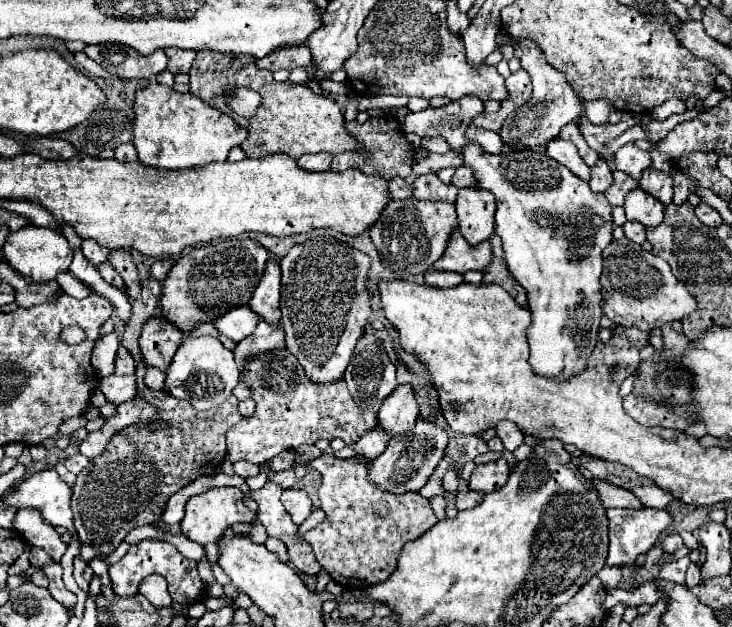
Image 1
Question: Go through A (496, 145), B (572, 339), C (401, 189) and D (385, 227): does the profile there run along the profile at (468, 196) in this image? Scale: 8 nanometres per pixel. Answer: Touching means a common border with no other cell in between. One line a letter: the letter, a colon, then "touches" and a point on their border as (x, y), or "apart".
A: apart
B: touches (494, 204)
C: apart
D: touches (456, 216)

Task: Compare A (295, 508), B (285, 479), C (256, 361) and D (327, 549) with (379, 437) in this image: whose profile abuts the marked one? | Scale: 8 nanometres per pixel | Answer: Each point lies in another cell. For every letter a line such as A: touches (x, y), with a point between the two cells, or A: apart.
A: apart
B: apart
C: touches (365, 432)
D: touches (364, 456)

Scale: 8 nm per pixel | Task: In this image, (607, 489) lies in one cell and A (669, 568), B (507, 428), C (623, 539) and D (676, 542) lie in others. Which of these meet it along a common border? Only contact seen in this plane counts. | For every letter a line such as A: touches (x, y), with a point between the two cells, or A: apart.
A: apart
B: apart
C: touches (624, 508)
D: apart

